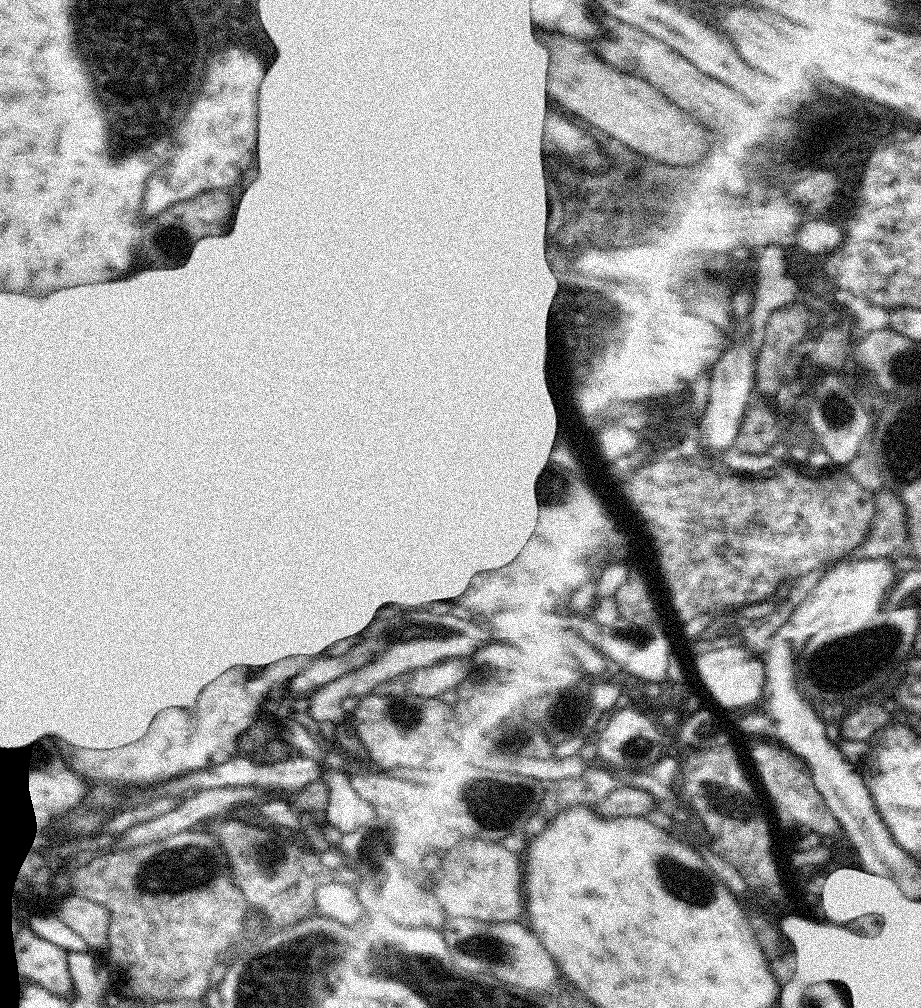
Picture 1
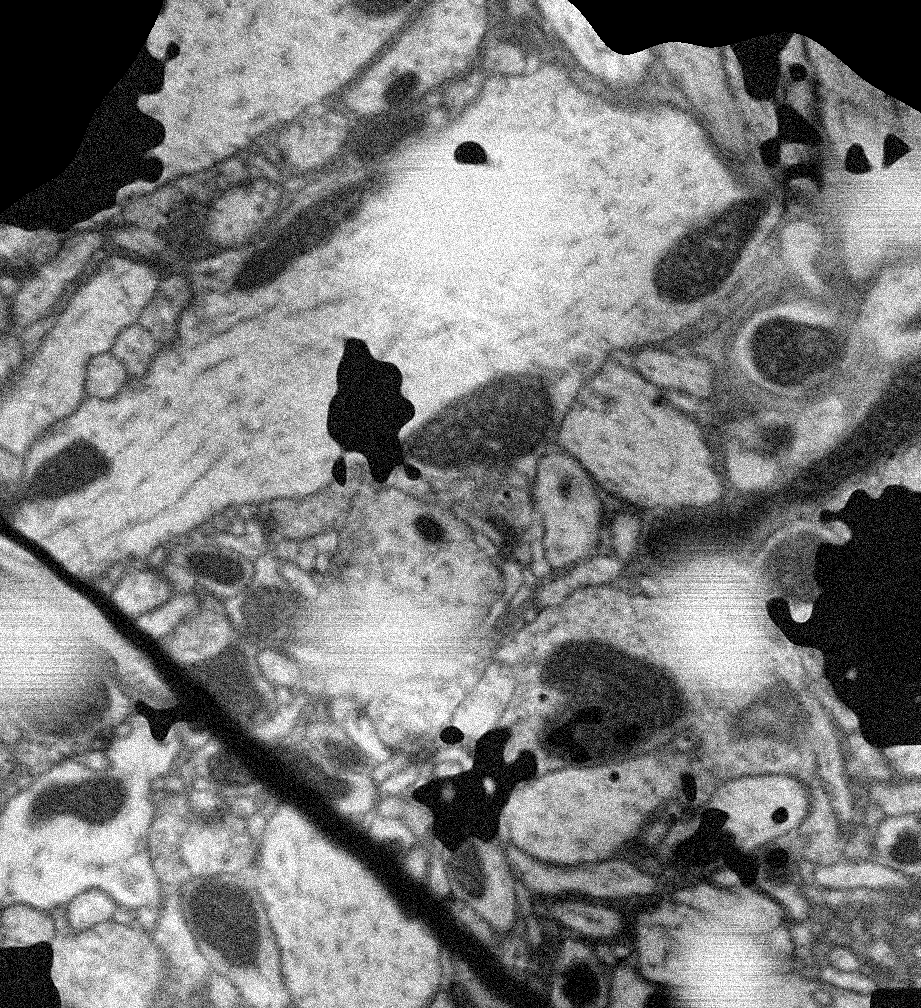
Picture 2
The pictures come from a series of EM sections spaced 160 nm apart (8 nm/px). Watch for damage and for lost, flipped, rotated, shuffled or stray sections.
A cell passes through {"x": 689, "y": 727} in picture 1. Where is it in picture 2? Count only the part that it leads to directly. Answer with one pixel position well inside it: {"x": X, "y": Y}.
{"x": 478, "y": 871}

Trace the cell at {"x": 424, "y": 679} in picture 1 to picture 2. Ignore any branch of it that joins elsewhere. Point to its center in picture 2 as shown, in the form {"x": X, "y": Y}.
{"x": 282, "y": 669}

